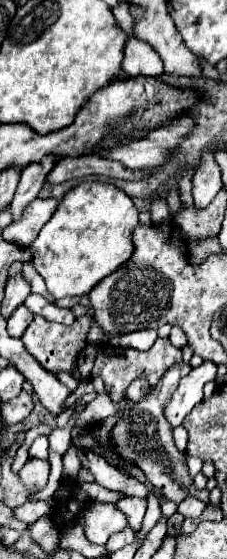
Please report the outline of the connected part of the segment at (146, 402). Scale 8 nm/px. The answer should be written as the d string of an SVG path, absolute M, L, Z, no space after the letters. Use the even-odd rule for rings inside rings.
M178 363L178 365L172 365L164 375L162 375L162 381L158 381L158 385L150 387L150 393L140 399L126 415L122 415L112 431L112 443L116 447L116 451L124 457L124 459L130 459L134 461L148 477L148 481L162 489L162 493L174 501L174 503L180 503L186 495L194 495L198 497L200 501L208 501L208 491L202 489L202 491L196 491L192 485L192 479L188 475L188 467L186 463L182 461L182 453L176 449L174 445L174 439L172 439L172 425L166 423L166 417L164 417L164 409L172 397L172 393L176 391L180 379L184 377L184 367Z

